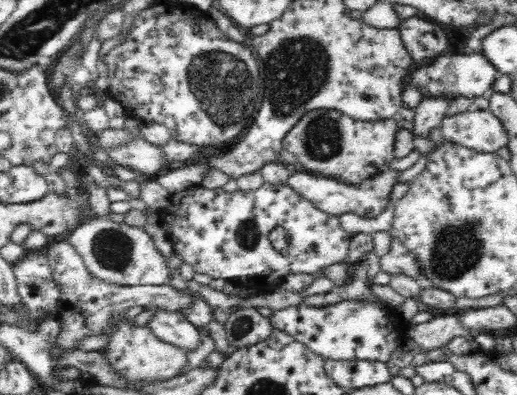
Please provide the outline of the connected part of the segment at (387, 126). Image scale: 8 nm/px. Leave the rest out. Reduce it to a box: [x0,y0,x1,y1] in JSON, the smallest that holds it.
[282,109,400,185]

